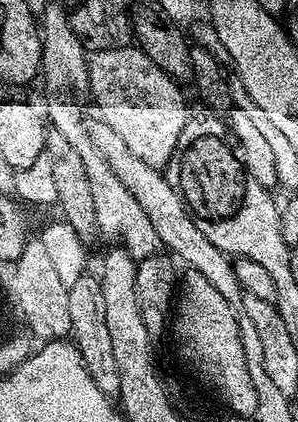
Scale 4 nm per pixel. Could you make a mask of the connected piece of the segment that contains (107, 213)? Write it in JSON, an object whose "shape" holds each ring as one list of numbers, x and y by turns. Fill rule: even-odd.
{"shape":[[66,99,63,103,56,104,54,108,49,108,48,121,53,130,64,133,64,137,68,137,68,143,76,149,76,153,80,153,80,158,84,160,84,169,88,172,88,185,92,188,92,201,96,208,98,235,101,238,114,239,110,241,117,241,125,247,126,252,135,261,159,254,163,250,160,236,152,226,152,221,148,221,140,201,136,201,136,197,132,197,132,193,124,189,120,177,116,177,116,173,112,171,112,165,108,165,108,161,100,157,96,145,92,145,87,120,82,120,81,105]]}

